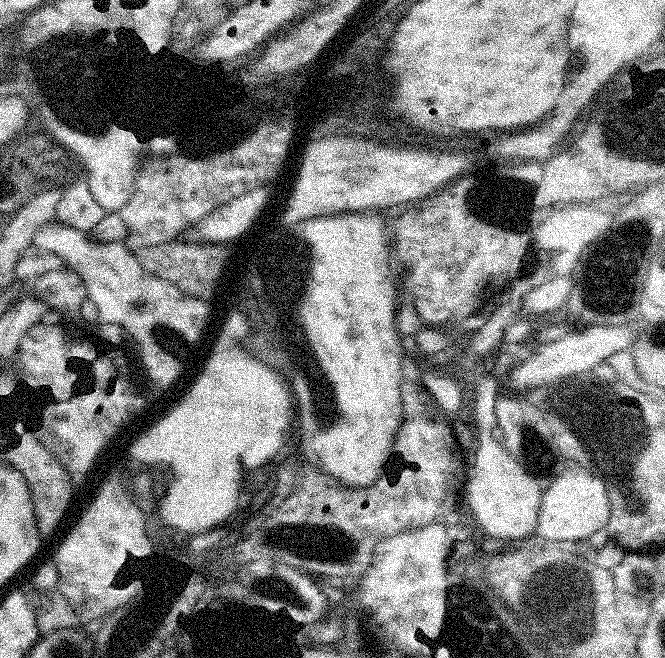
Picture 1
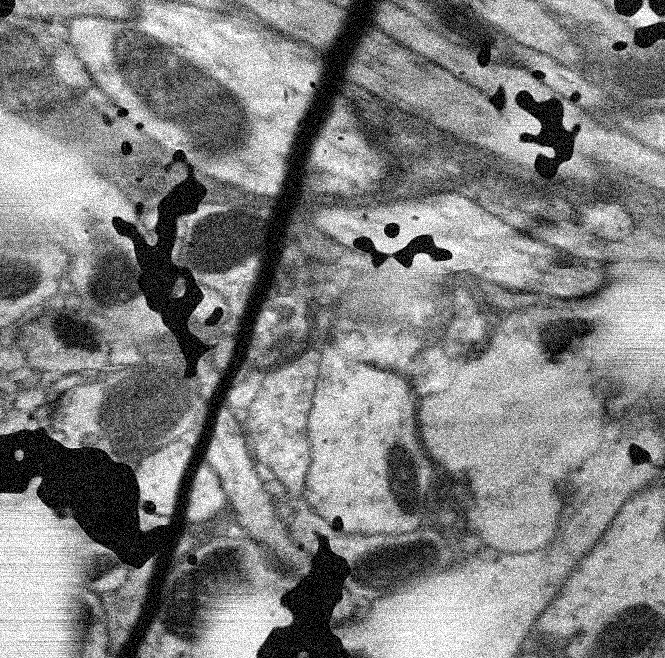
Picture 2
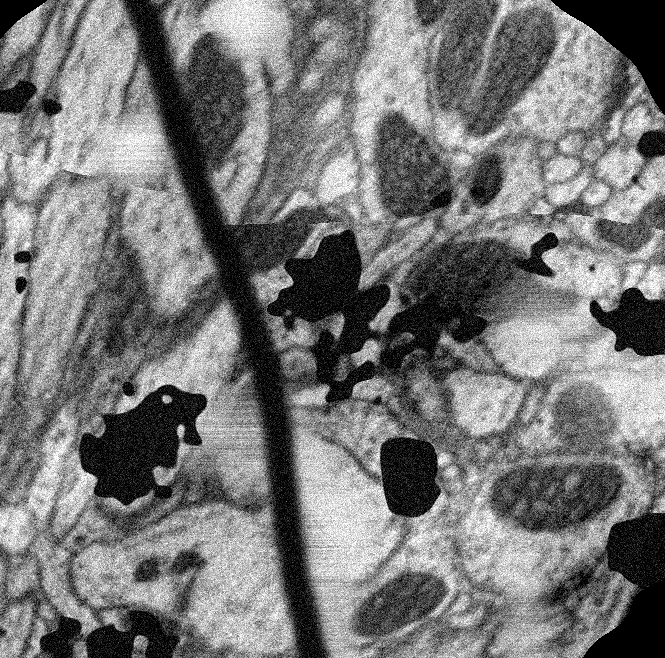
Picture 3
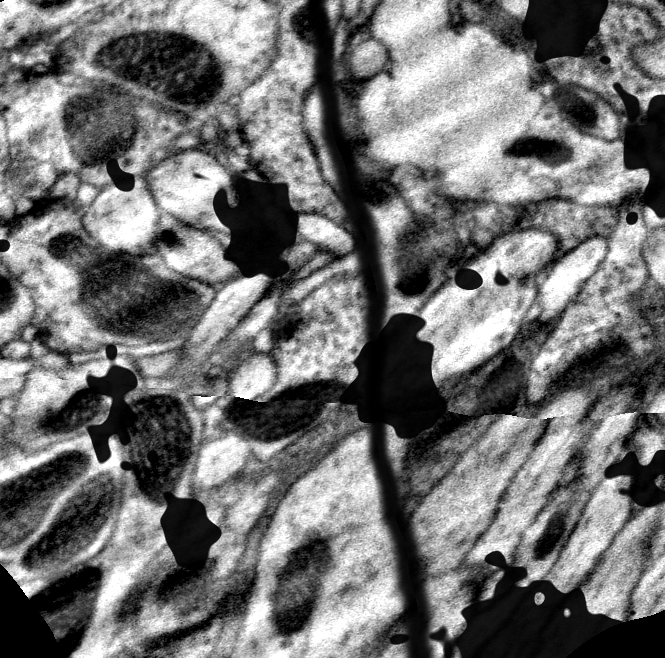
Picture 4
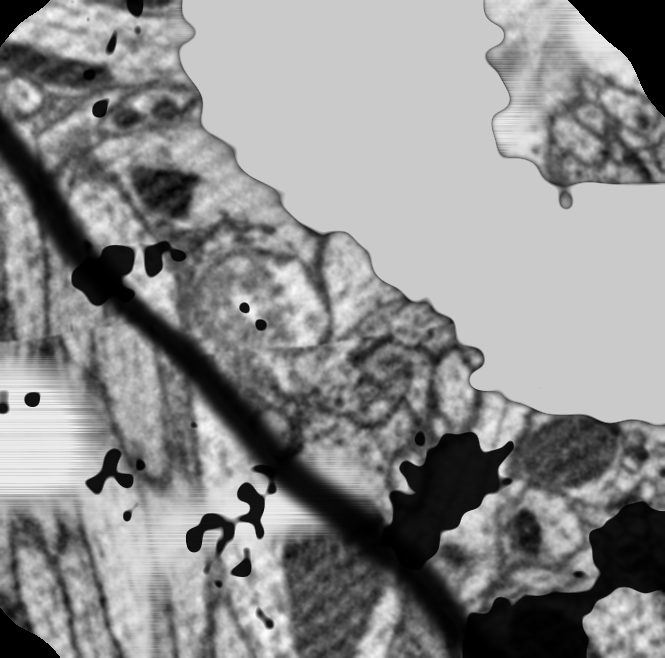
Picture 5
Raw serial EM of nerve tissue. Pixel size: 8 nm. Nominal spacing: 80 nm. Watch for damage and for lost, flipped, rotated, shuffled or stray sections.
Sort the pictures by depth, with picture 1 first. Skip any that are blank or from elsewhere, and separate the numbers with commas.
1, 4, 3, 2, 5

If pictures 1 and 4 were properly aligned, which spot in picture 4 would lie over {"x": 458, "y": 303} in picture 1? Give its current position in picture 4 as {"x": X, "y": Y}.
{"x": 323, "y": 299}

